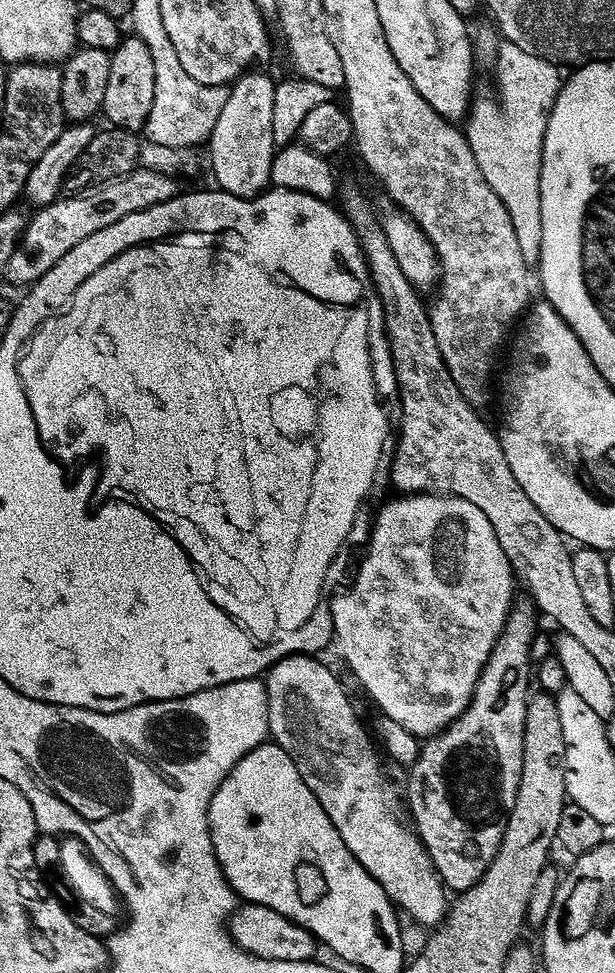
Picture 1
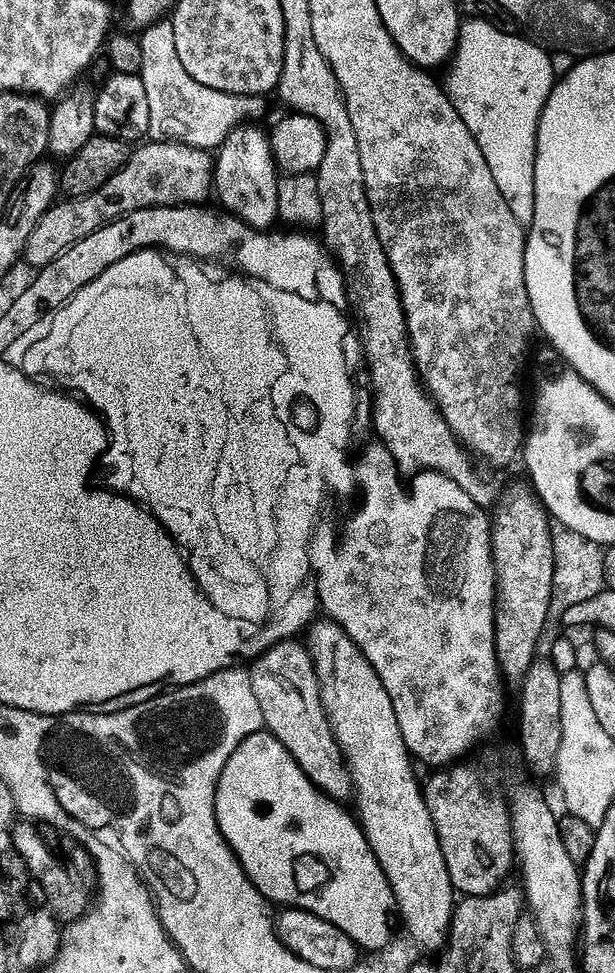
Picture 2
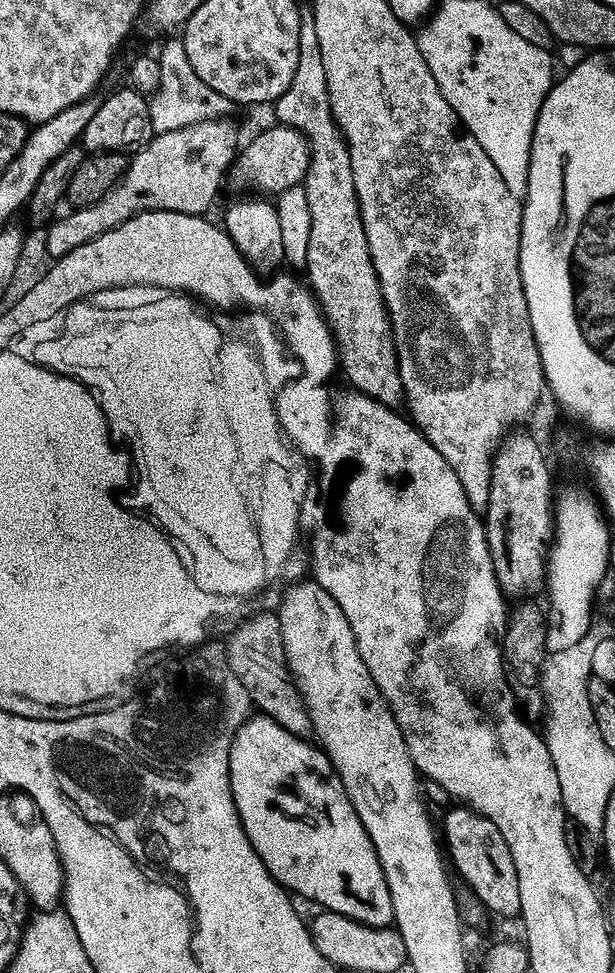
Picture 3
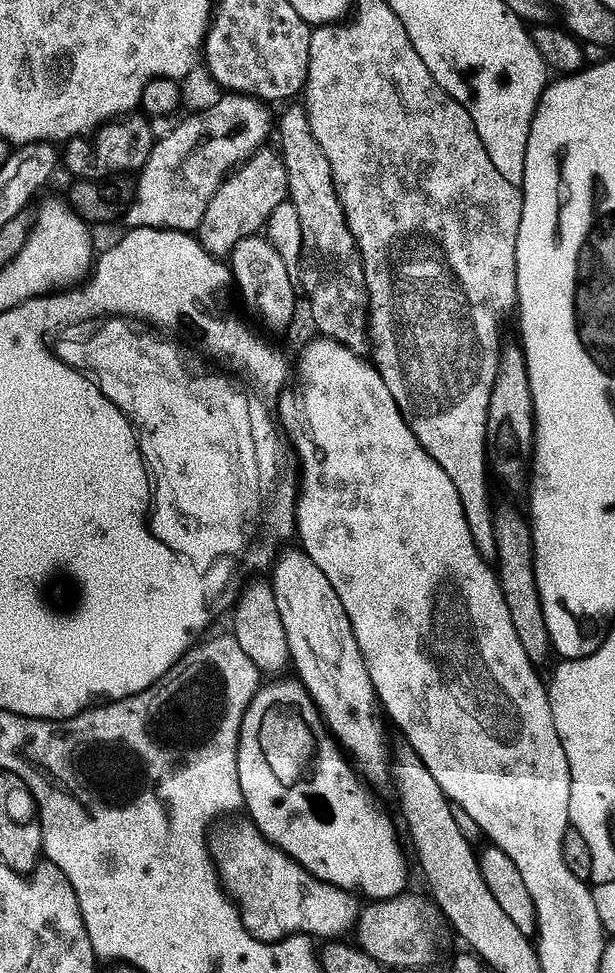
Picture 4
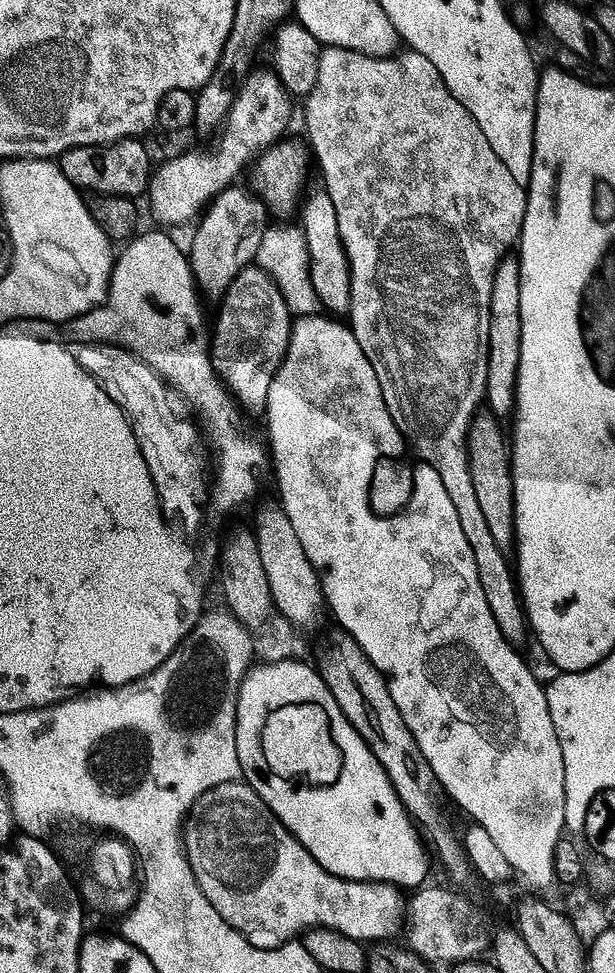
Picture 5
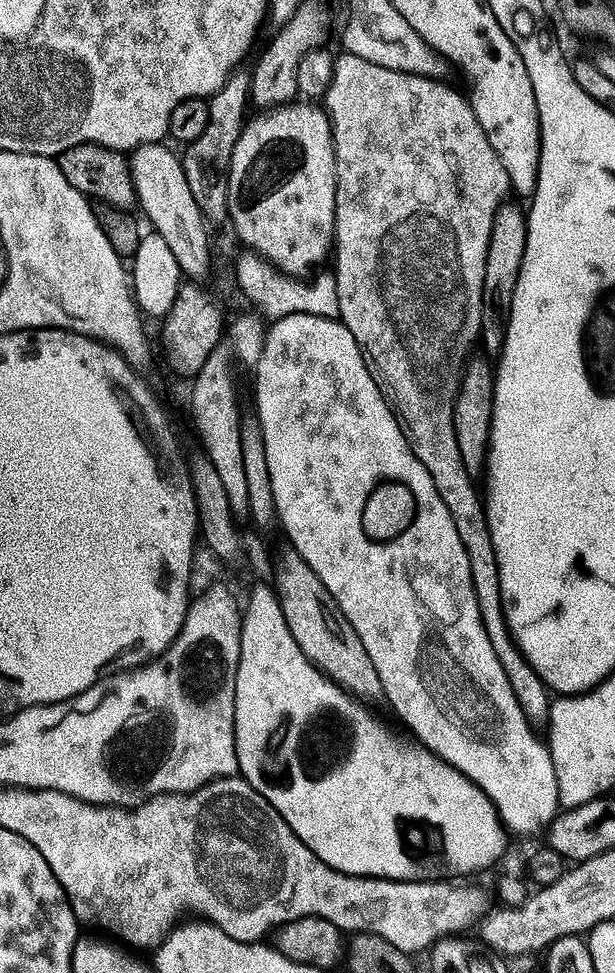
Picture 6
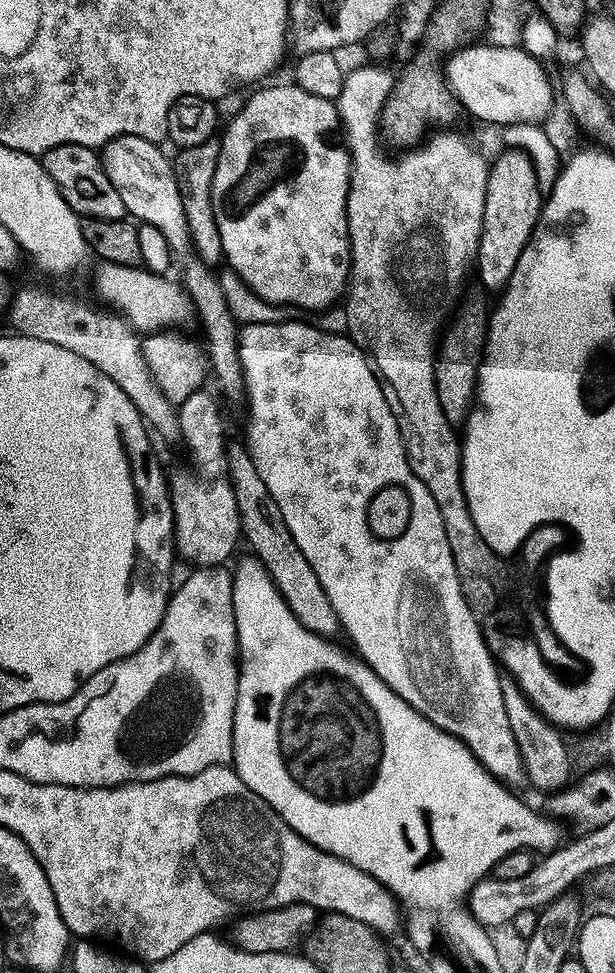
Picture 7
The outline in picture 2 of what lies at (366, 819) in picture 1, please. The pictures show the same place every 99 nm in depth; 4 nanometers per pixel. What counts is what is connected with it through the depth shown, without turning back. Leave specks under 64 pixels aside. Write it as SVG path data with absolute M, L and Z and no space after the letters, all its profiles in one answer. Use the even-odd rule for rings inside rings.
M288 642L292 644L280 644L277 648L272 646L265 647L264 651L251 661L248 677L250 686L254 686L254 698L258 698L258 707L262 709L262 718L264 719L264 728L272 733L286 750L302 766L302 770L312 782L316 784L326 795L331 796L333 800L341 802L347 801L353 795L352 772L348 768L348 761L344 758L344 752L340 749L332 727L328 721L326 710L322 706L320 697L320 687L318 678L311 660L306 658L306 648L300 642Z

